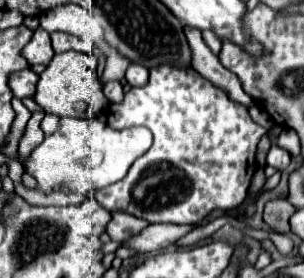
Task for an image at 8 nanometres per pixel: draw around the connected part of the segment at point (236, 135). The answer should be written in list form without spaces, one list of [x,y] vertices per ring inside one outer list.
[[[156,66],[150,70],[150,82],[142,88],[130,88],[124,94],[124,100],[118,104],[110,104],[108,108],[108,124],[112,128],[132,128],[146,126],[154,134],[152,148],[140,156],[128,170],[126,178],[114,182],[102,190],[92,190],[88,194],[96,202],[100,202],[110,212],[126,212],[138,218],[156,222],[172,222],[172,224],[198,224],[204,216],[208,216],[214,208],[234,210],[238,208],[250,188],[250,180],[256,170],[256,144],[266,132],[254,120],[250,120],[246,106],[228,98],[228,94],[204,80],[192,66],[176,68],[176,66]]]

